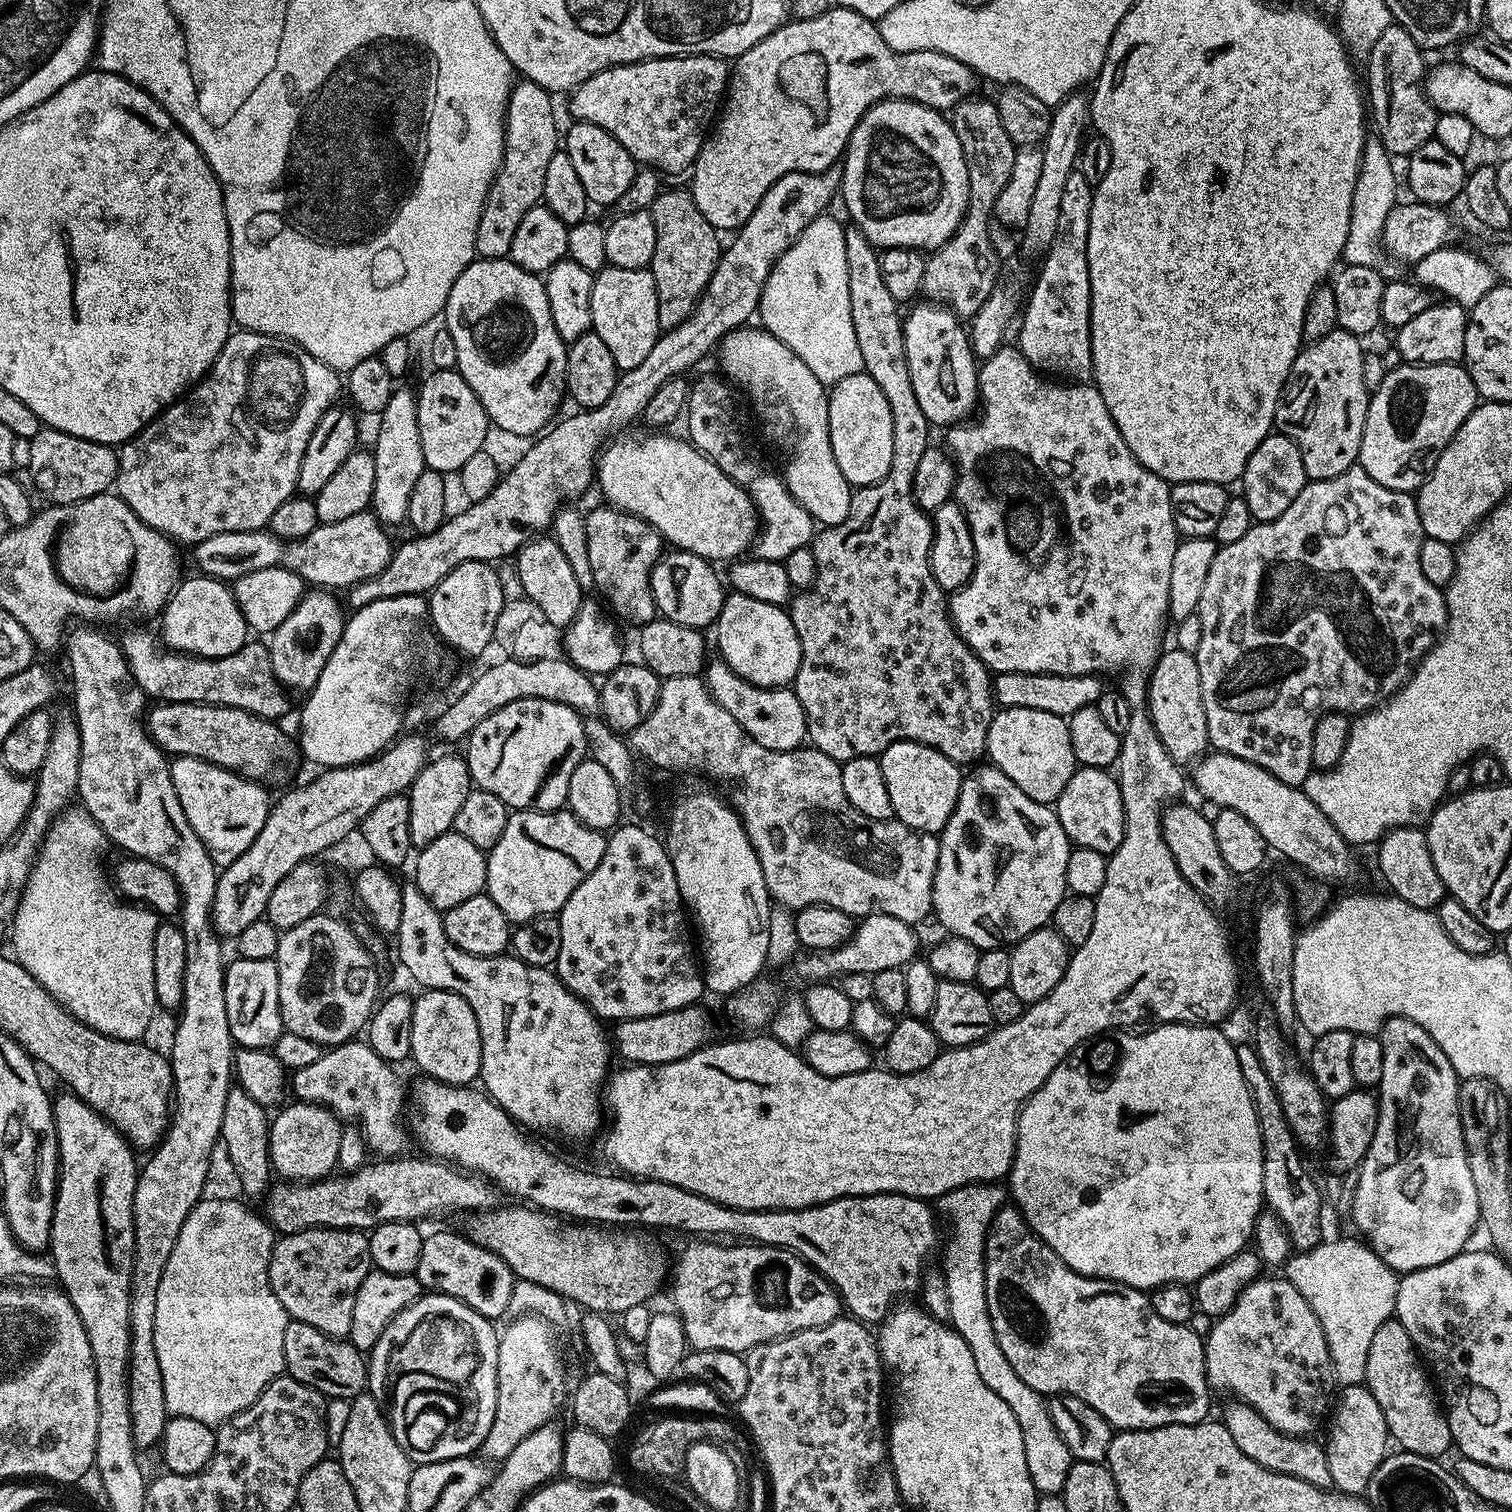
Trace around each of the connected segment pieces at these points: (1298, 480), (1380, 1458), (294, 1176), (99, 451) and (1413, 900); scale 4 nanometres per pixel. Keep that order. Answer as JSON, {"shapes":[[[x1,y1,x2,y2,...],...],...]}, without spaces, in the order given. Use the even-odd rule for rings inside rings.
{"shapes":[[[1273,431,1257,446,1254,454,1248,456,1242,477,1242,495,1246,506,1250,506,1253,521,1265,524,1278,518,1278,514,1286,514,1290,502,1298,498,1307,483,1306,466,1302,466,1302,454,1298,446,1294,446,1294,442,1282,433]],[[1349,1384,1339,1391,1330,1414,1329,1426,1325,1452,1332,1485,1344,1495,1363,1495,1374,1471,1384,1461,1388,1452,1386,1444,1390,1442,1385,1415,1367,1385]],[[300,1102,288,1120,273,1115,268,1125,271,1171,288,1182,311,1182,333,1175,338,1162,338,1142,342,1142,342,1121,323,1104]],[[46,426,28,442,27,448,26,464,33,477,35,491,46,496,53,505,76,504,109,491,115,485,119,455,111,445,78,439]],[[1423,827,1389,828,1380,837,1376,850,1380,876,1388,883,1387,891,1391,895,1404,899,1412,906,1439,909,1440,903,1446,899,1446,889,1442,878,1438,878,1438,870,1434,870,1434,858,1430,858,1428,833]]]}

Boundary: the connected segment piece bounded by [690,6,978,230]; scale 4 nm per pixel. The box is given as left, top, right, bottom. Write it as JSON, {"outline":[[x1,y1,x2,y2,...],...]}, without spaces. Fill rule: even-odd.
{"outline":[[833,6,814,18,789,19,780,27,775,28,766,38,762,38,762,42,750,46,750,50,746,50,746,54,735,57,734,67,731,69,728,81,728,90,722,101,722,111,719,113,714,127,709,131,695,164,690,169,690,177,692,176,690,191,694,202,698,206,698,210,702,210,702,218,706,218,706,222,710,222,710,226,714,226,718,230,724,230,724,228,739,230,748,221,750,214,754,214,754,206,758,206,762,194,766,194,766,190,770,190,770,186,774,182,778,182,778,178,791,172,825,172,827,168,833,167,843,157,848,147,848,140,852,137,854,126,858,126,862,114,866,114,866,110,870,106,874,106,880,100,893,99,913,100,926,105,927,108,951,110,977,91,976,83,978,83,978,77,974,69,958,62,958,58,950,58,950,54,938,54,934,50,914,50,913,52,890,50,890,46,886,46,886,42,882,38,877,21,862,18,862,14,849,8]]}

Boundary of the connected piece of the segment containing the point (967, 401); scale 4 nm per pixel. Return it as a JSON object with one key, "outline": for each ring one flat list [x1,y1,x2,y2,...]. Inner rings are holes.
{"outline":[[936,302,917,303,904,321,904,341,906,342,907,366,910,369,910,380,914,394,917,395,918,406,921,407,931,425,954,426,965,421,971,411,975,411,979,401,979,367,975,352,972,351,971,339,961,326,959,317,945,305]]}

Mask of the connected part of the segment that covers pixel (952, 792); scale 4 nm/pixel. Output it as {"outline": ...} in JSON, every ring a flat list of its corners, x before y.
{"outline":[[909,740,894,742,878,759,882,778,886,778,886,791,890,793,893,817,919,832,940,833,958,802,961,765,930,746]]}

